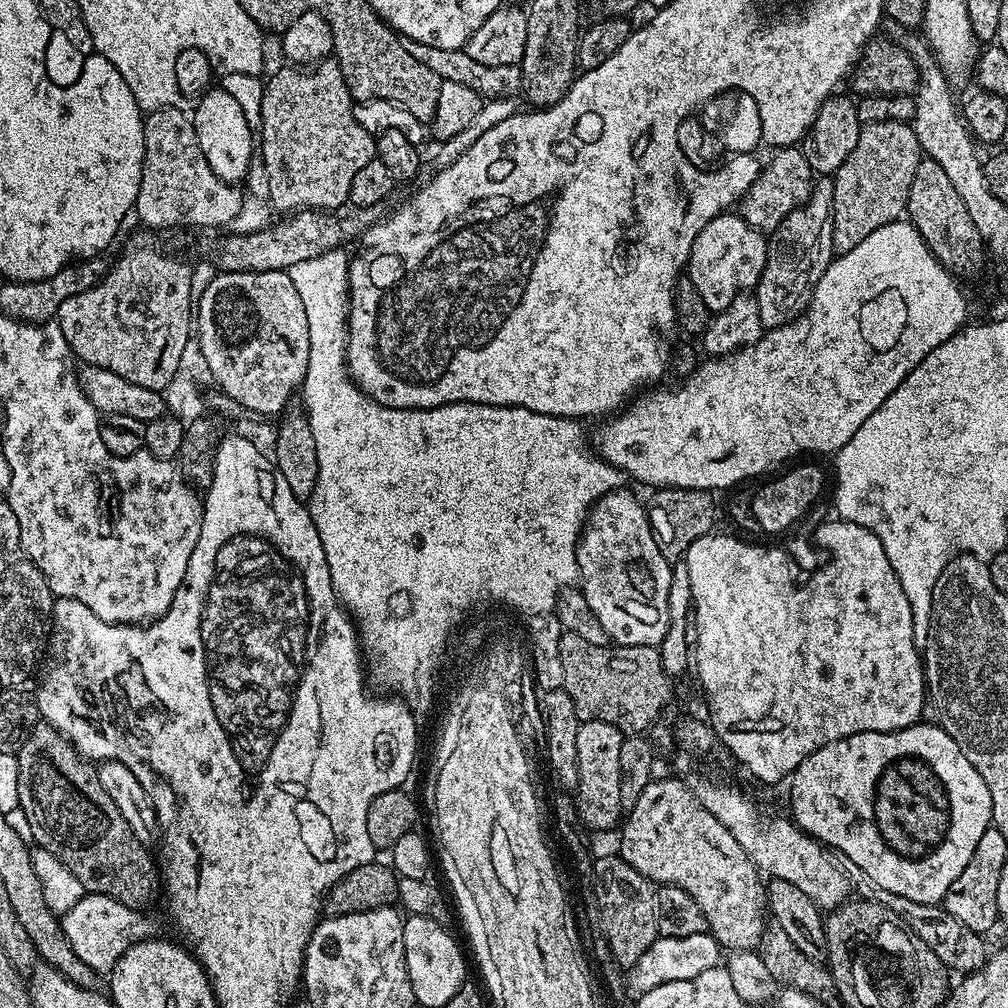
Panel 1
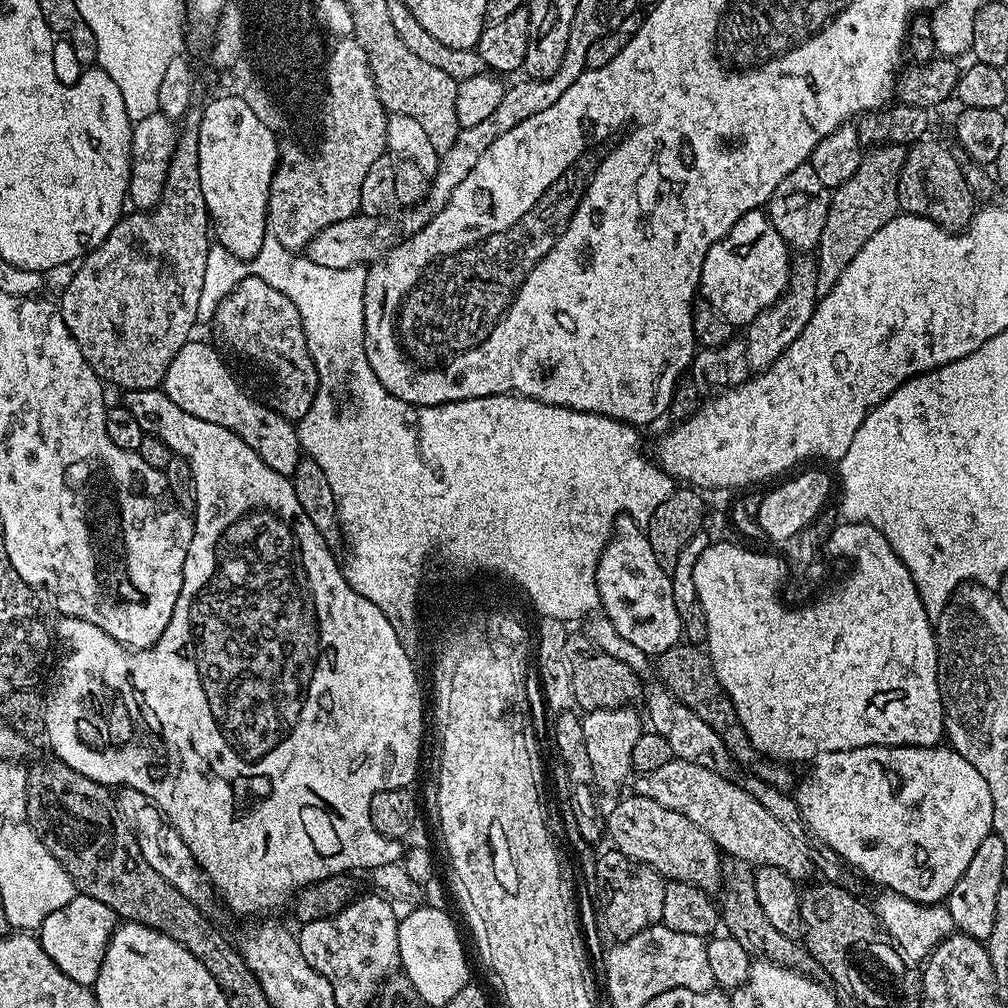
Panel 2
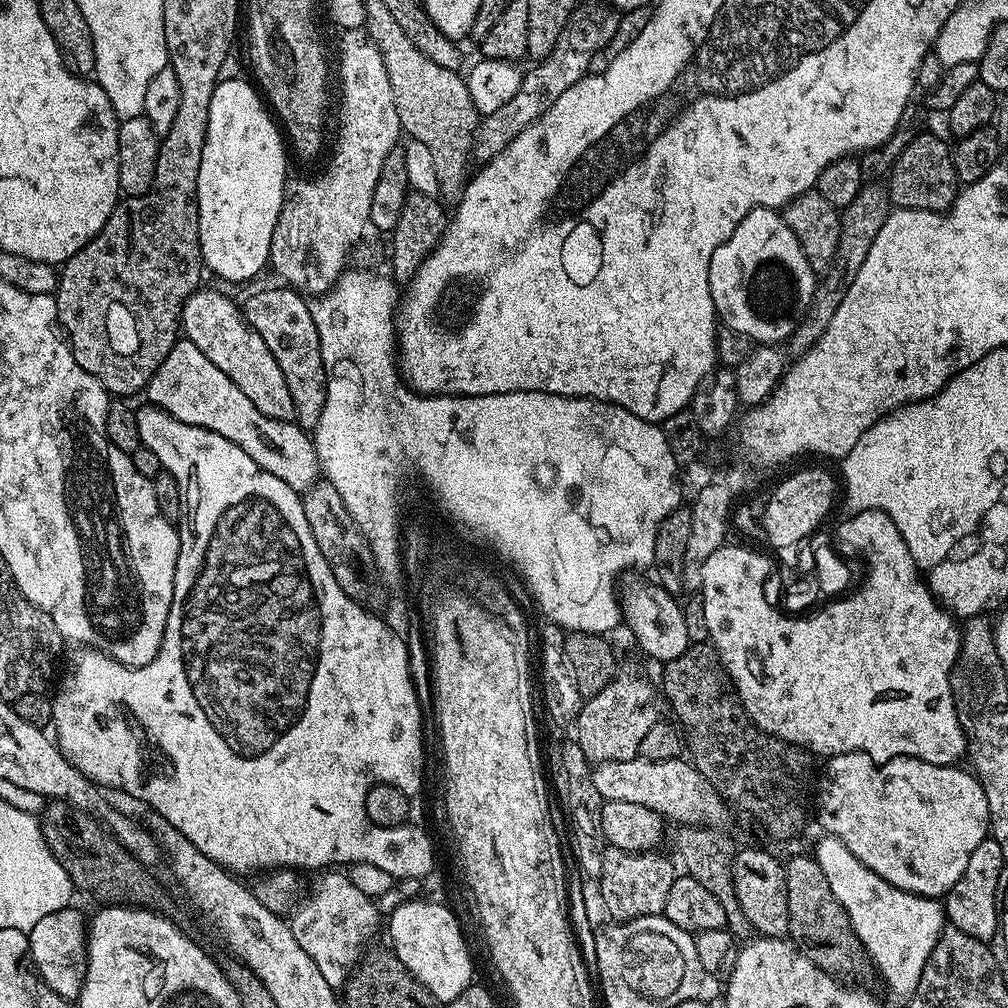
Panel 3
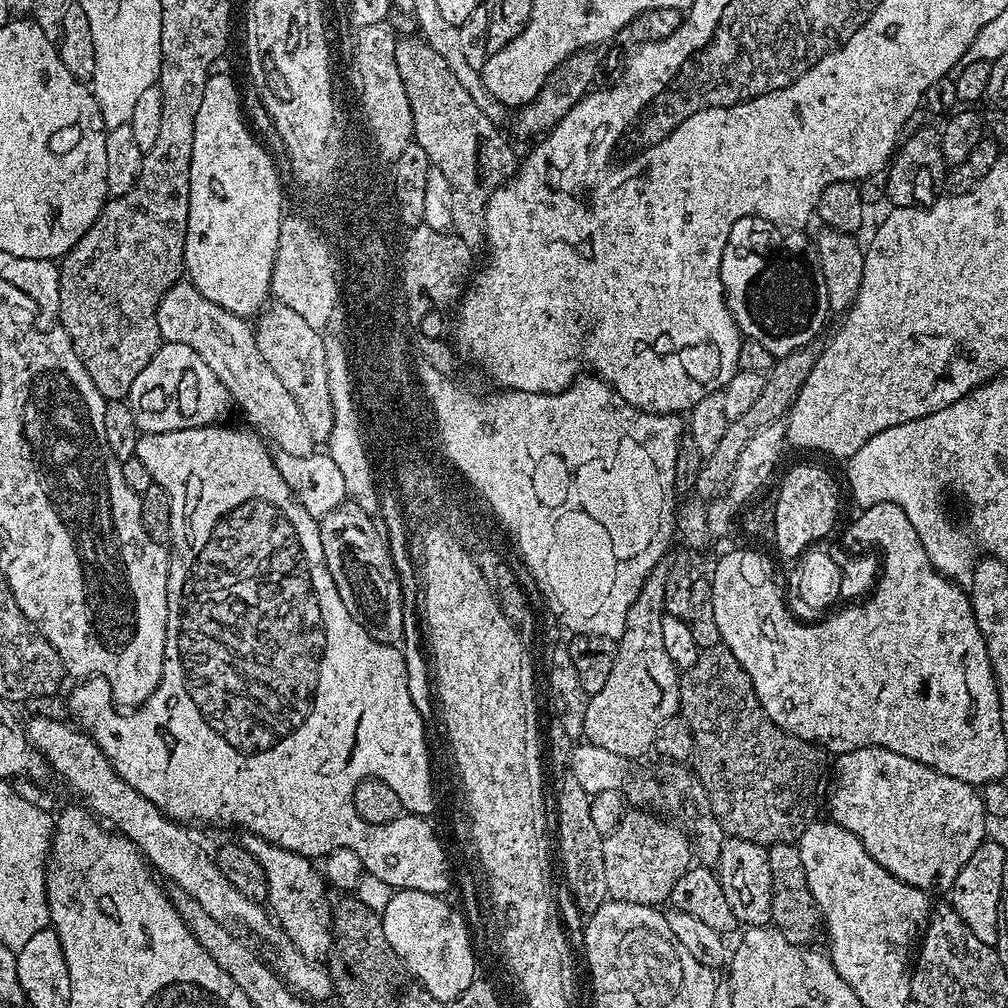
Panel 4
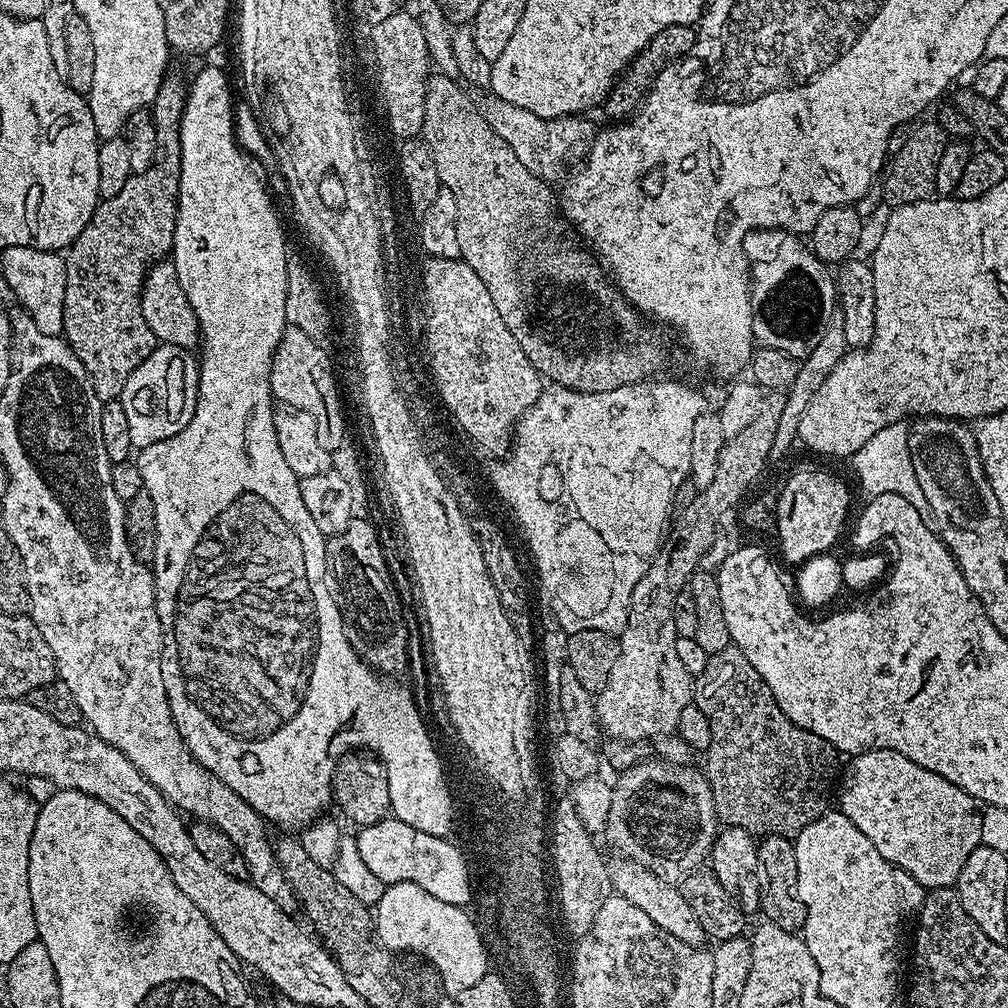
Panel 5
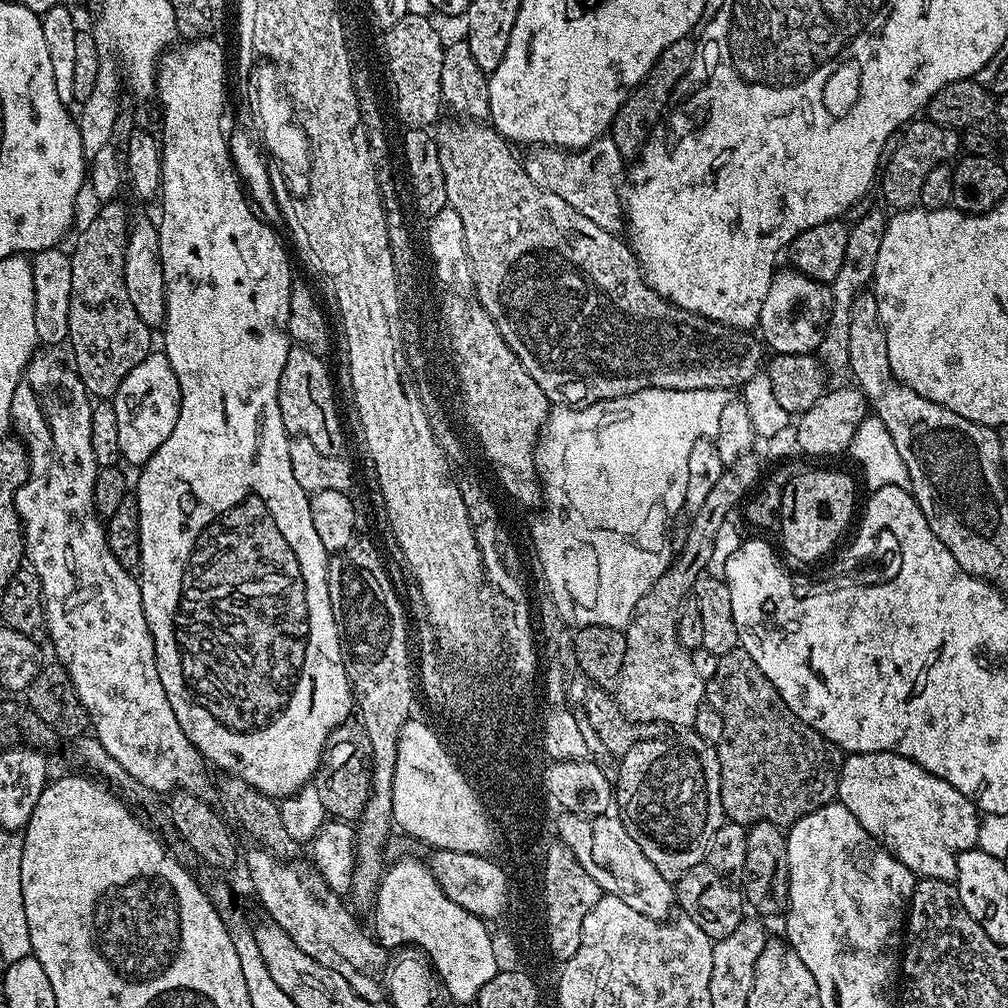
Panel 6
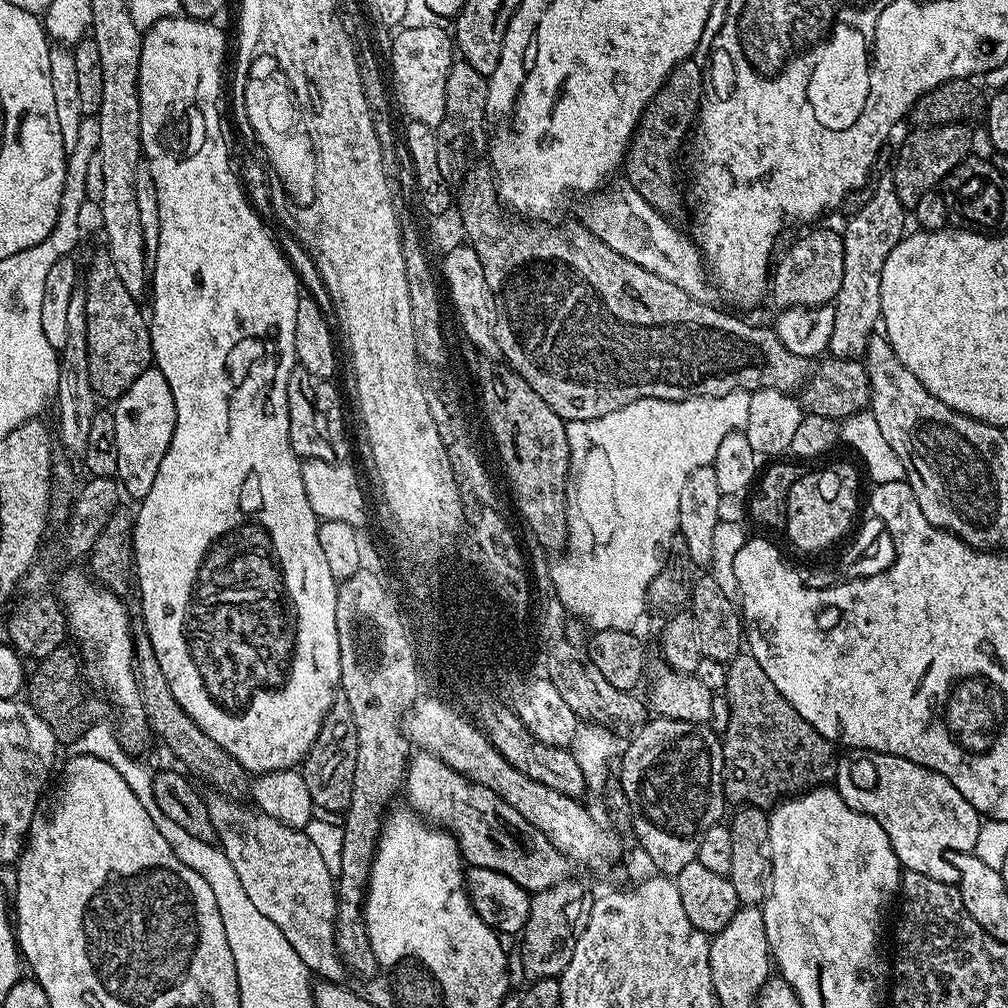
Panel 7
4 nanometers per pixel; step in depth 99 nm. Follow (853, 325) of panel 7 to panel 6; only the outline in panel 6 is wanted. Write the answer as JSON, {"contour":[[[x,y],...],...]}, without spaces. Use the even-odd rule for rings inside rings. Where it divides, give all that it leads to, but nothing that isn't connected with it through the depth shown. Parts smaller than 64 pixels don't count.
{"contour":[[[873,210],[862,218],[862,222],[849,227],[849,238],[846,245],[846,256],[842,268],[830,283],[832,289],[832,313],[824,331],[824,337],[818,349],[818,359],[825,369],[847,369],[850,358],[850,306],[854,298],[859,296],[872,284],[872,275],[878,262],[878,246],[882,246],[882,234],[886,223],[885,213]]]}

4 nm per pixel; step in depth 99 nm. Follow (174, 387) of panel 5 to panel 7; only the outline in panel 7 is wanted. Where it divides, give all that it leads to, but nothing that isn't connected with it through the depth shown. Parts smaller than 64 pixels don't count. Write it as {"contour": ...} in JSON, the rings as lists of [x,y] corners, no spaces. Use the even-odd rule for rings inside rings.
{"contour":[[[150,366],[122,393],[115,401],[114,431],[118,438],[118,466],[116,476],[123,491],[133,496],[136,502],[150,494],[150,486],[154,486],[154,478],[158,475],[158,466],[166,454],[172,441],[176,425],[174,410],[174,394],[170,394],[170,386],[166,378],[155,366]]]}

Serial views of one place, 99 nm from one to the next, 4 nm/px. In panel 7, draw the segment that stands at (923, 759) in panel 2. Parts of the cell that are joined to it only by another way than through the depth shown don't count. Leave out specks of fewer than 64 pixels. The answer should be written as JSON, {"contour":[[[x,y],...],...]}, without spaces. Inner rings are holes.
{"contour":[[[863,750],[844,755],[839,757],[834,781],[840,797],[854,810],[879,822],[894,846],[894,854],[907,871],[959,885],[960,875],[948,855],[975,849],[982,823],[976,808],[970,806],[942,774],[906,758]]]}

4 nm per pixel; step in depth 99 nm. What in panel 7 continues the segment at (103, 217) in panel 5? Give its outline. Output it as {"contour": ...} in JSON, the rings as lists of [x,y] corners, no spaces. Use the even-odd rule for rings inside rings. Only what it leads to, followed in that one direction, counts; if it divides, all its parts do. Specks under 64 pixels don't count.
{"contour":[[[107,251],[100,253],[88,264],[88,273],[83,273],[82,287],[86,294],[86,350],[88,351],[88,369],[90,370],[90,386],[101,401],[115,402],[123,392],[145,372],[153,363],[152,343],[148,333],[148,320],[140,313],[137,297],[122,286],[122,278],[118,278],[118,270],[114,270],[114,262]]]}

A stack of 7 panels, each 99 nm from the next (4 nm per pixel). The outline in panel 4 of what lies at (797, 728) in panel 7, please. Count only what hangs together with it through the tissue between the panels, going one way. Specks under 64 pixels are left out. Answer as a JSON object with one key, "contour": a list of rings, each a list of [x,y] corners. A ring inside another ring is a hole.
{"contour":[[[723,642],[709,648],[700,649],[698,662],[694,662],[694,666],[683,669],[680,677],[680,710],[678,715],[688,723],[690,730],[694,734],[696,750],[690,764],[695,771],[695,777],[700,780],[706,790],[706,794],[709,795],[714,818],[724,828],[725,833],[729,837],[737,836],[743,840],[749,840],[755,844],[763,844],[765,846],[796,844],[799,842],[804,831],[817,819],[816,795],[820,792],[820,779],[824,776],[825,753],[817,745],[813,744],[811,740],[803,740],[786,730],[782,730],[769,718],[766,710],[762,710],[762,702],[758,702],[758,694],[754,694],[754,682],[750,682],[750,674],[746,674],[746,670],[742,670],[738,658],[734,658],[734,654]]]}

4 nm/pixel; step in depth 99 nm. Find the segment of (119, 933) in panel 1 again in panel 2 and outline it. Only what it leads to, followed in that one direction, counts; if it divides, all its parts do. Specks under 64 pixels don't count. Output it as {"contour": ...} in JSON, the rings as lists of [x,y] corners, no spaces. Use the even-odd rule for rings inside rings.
{"contour":[[[79,894],[67,902],[60,910],[56,910],[38,929],[38,939],[42,950],[50,954],[54,966],[79,984],[95,985],[98,970],[102,966],[102,958],[106,954],[106,946],[113,932],[118,927],[118,917],[106,902],[98,902],[89,896]]]}

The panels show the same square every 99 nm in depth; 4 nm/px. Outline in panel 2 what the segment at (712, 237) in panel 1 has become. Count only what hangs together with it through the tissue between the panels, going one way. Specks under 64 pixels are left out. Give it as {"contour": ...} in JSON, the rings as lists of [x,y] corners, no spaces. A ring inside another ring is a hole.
{"contour":[[[763,211],[747,212],[745,216],[738,218],[738,222],[734,222],[732,229],[722,239],[710,246],[706,262],[702,262],[699,295],[703,303],[707,304],[711,311],[717,312],[728,324],[751,324],[755,316],[762,314],[762,310],[775,304],[787,292],[790,279],[788,252],[790,253],[790,245],[782,238],[782,234],[778,234],[778,230],[774,230]]]}

